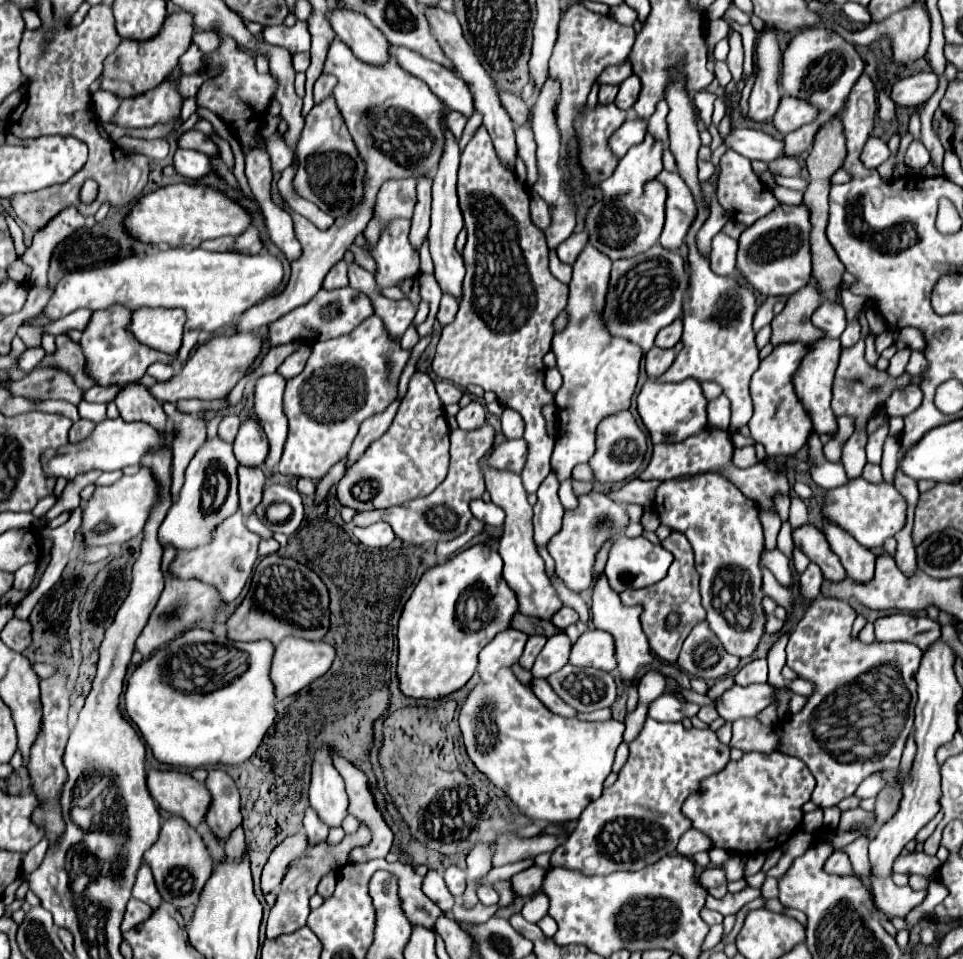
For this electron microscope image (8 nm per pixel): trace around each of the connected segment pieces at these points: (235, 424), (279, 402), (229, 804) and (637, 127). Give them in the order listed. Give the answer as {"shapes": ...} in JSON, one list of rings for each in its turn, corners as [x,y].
{"shapes":[[[[225,416],[219,424],[219,436],[223,436],[223,440],[227,440],[227,442],[233,442],[237,436],[239,424],[241,424],[239,416]]],[[[279,372],[265,374],[255,382],[255,398],[253,398],[253,410],[263,426],[267,438],[269,438],[269,456],[265,460],[265,470],[273,474],[283,444],[287,438],[287,416],[283,412],[283,390],[285,390],[285,378]]],[[[211,770],[205,786],[211,792],[211,808],[207,812],[207,826],[219,842],[225,842],[231,832],[241,824],[239,792],[233,778],[223,770]]],[[[629,118],[629,120],[625,120],[623,126],[611,136],[609,146],[611,146],[611,150],[615,152],[615,156],[621,158],[631,146],[643,142],[645,134],[647,134],[647,120]]]]}

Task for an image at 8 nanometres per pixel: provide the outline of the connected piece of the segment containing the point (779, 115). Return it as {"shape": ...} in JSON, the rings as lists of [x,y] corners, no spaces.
{"shape":[[[783,96],[773,116],[773,126],[781,134],[789,134],[799,126],[809,124],[813,118],[815,118],[815,108],[811,108],[811,104],[807,104],[805,100],[795,100],[793,96]]]}

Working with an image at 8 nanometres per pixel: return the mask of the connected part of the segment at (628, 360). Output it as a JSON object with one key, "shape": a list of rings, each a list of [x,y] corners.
{"shape":[[[587,244],[573,264],[573,280],[569,282],[569,298],[565,306],[567,326],[553,336],[551,350],[557,356],[557,370],[563,376],[563,386],[555,394],[559,410],[559,438],[555,440],[551,458],[551,466],[555,468],[559,480],[571,476],[571,470],[577,464],[589,462],[595,454],[595,430],[599,422],[629,408],[639,376],[643,350],[625,338],[609,334],[605,322],[601,320],[609,274],[611,260]]]}

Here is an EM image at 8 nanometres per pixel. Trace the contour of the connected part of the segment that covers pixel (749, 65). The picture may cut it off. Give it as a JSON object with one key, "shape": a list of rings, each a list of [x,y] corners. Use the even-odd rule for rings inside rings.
{"shape":[[[733,24],[733,30],[737,30],[743,36],[743,48],[745,48],[745,74],[753,72],[753,48],[755,48],[755,40],[757,40],[757,32],[751,26],[739,26]]]}

